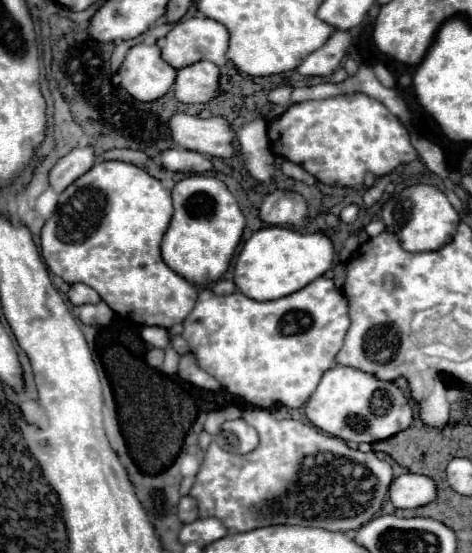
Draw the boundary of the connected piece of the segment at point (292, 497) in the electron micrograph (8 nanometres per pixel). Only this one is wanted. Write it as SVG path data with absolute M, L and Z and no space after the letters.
M246 409L244 417L250 417L250 423L262 423L262 445L258 445L252 453L232 455L216 443L210 443L190 489L190 497L198 501L198 517L228 521L224 525L234 533L270 525L320 527L326 531L348 533L368 523L380 511L392 483L392 467L384 459L378 459L376 452L354 451L342 439L326 435L310 423L274 419L266 409Z

